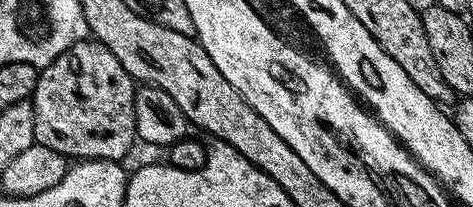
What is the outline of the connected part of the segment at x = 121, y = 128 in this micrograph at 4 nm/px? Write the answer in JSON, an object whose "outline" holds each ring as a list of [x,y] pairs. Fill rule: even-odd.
{"outline":[[[81,40],[69,50],[59,54],[49,66],[39,71],[37,84],[30,90],[30,101],[34,108],[35,145],[45,146],[63,154],[69,160],[99,160],[120,162],[132,145],[137,145],[134,100],[137,83],[118,64],[118,56],[95,40]]]}

